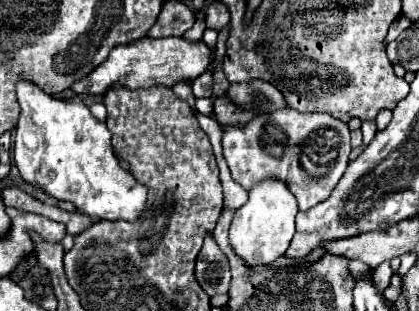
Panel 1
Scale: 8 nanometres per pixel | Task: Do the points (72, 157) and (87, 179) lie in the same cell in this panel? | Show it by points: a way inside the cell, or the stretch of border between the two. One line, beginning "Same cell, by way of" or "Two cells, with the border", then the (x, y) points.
Same cell, by way of (83, 179)

